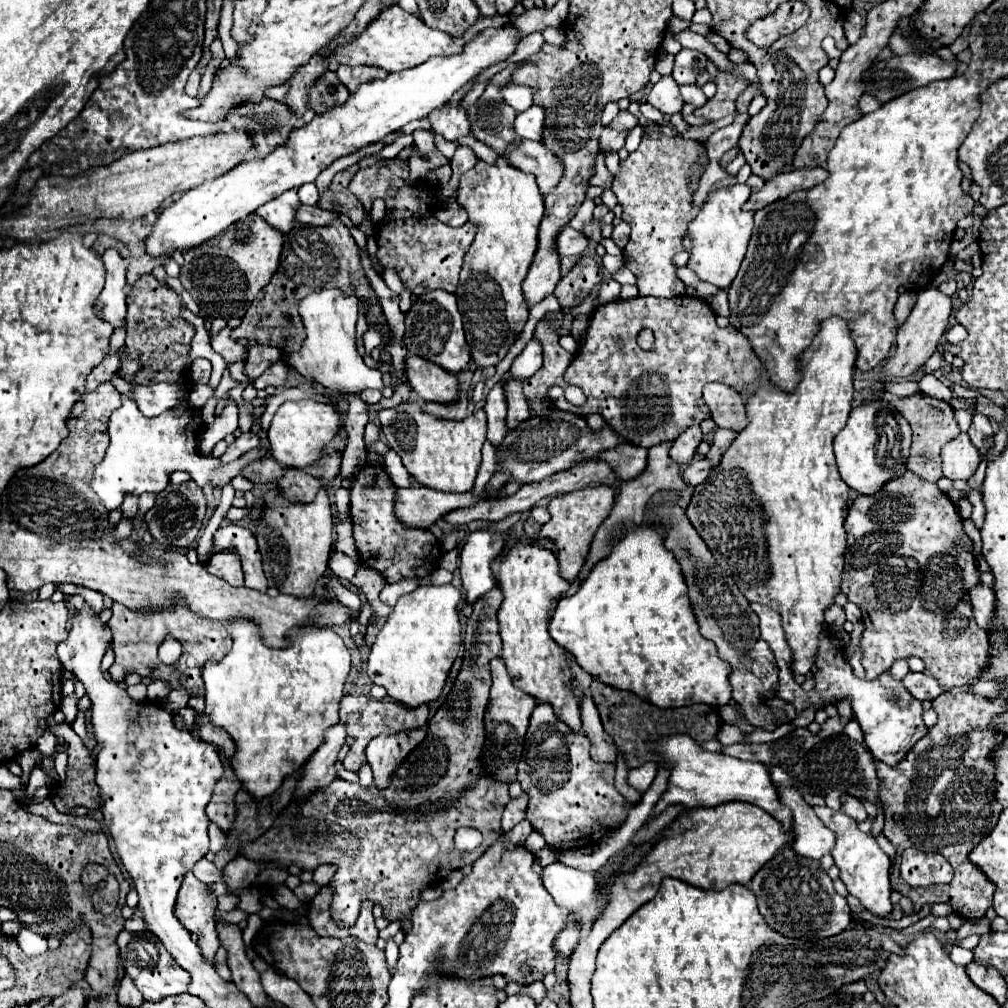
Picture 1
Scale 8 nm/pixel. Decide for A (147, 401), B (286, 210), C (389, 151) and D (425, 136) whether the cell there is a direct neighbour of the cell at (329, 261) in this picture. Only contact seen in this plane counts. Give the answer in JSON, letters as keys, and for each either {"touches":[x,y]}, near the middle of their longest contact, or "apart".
{"A":"apart","B":{"touches":[291,229]},"C":"apart","D":"apart"}

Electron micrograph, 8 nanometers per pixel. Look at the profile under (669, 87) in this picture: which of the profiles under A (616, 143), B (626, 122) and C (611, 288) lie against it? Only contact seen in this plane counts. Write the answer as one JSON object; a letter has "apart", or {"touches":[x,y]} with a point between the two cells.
{"A":"apart","B":"apart","C":"apart"}

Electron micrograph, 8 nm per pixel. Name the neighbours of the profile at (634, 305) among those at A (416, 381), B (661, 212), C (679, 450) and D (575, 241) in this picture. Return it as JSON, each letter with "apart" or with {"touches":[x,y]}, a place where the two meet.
{"A":"apart","B":{"touches":[660,296]},"C":{"touches":[684,430]},"D":"apart"}

